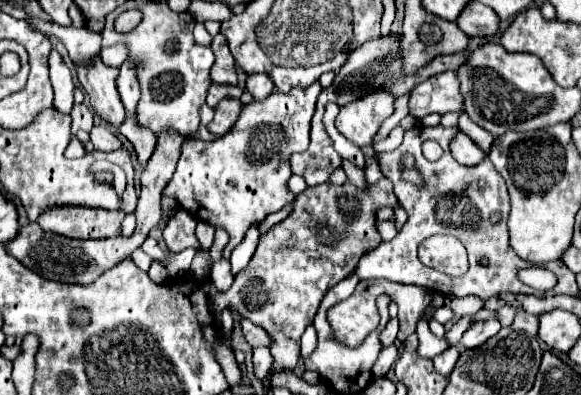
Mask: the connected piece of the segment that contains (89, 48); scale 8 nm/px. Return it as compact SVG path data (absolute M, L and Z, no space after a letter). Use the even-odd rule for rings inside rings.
M30 17L32 25L42 31L44 35L56 35L68 49L68 53L74 57L74 65L78 67L90 67L94 57L100 55L100 41L102 37L98 37L96 33L90 33L88 29L76 29L76 27L62 27L56 25L52 21L42 21L42 19L34 19Z

